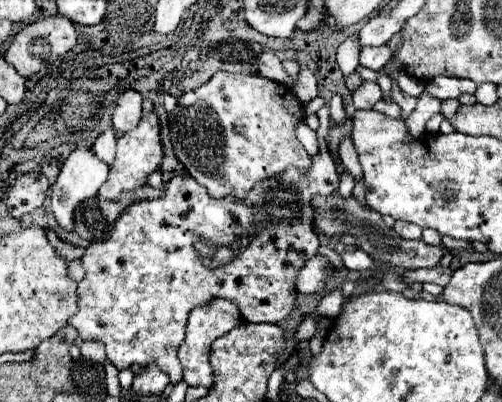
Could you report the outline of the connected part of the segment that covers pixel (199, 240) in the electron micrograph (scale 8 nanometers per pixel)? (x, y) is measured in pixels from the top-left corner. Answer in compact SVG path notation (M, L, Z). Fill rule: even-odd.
M324 106L317 111L319 128L319 154L311 156L307 170L287 168L279 178L265 178L251 188L247 198L213 198L191 176L175 176L167 182L163 196L153 200L137 200L131 204L113 224L111 234L105 240L87 246L83 256L85 278L79 282L79 312L69 318L69 324L79 330L83 340L95 338L105 344L107 358L125 370L131 364L157 362L165 370L171 382L181 382L183 368L177 360L177 350L185 338L185 326L189 312L213 298L229 298L239 308L247 322L281 322L295 308L295 274L303 264L317 254L319 238L313 228L311 196L333 194L339 186L339 174L331 160L325 140L330 127L330 111ZM227 248L229 258L223 264L215 264L217 250Z

